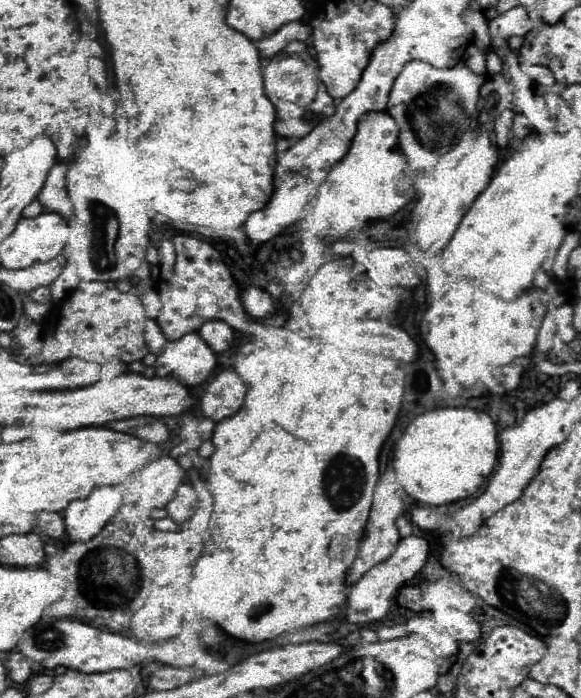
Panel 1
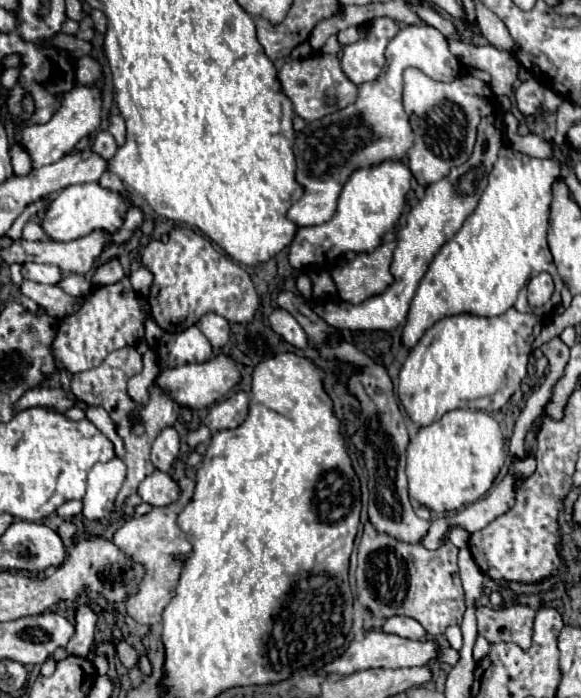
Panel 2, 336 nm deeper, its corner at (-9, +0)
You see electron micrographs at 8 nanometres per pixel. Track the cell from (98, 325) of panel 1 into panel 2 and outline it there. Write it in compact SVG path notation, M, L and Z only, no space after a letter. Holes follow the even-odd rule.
M127 277L117 283L97 287L85 303L65 319L61 319L57 337L51 343L53 357L63 363L69 373L89 371L103 363L103 359L117 349L135 347L145 337L145 321L149 319L149 303L137 295Z

